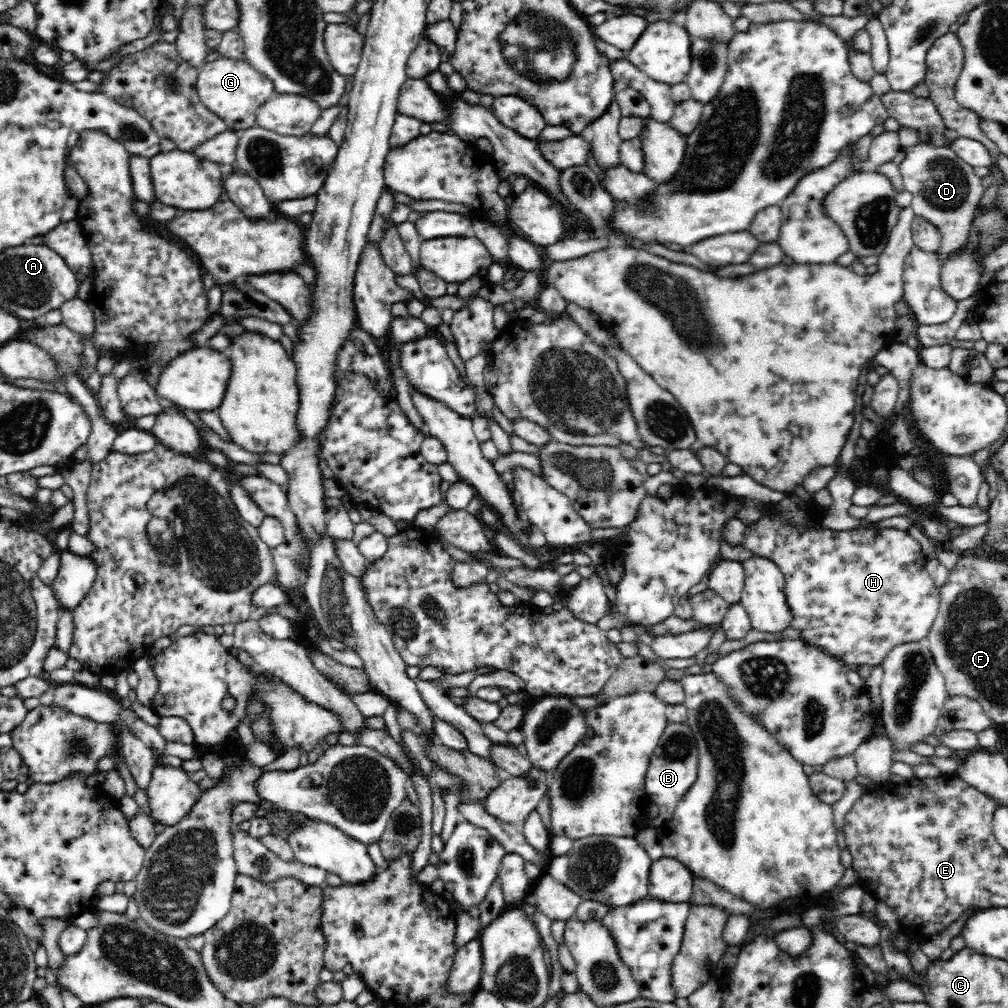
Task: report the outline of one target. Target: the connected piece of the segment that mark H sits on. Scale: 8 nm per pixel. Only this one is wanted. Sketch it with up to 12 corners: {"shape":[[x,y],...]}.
{"shape":[[788,528],[745,548],[793,628],[849,667],[926,638],[940,590],[898,528]]}

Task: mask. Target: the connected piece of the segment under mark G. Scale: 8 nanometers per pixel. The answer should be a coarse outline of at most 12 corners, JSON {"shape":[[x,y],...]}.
{"shape":[[224,55],[199,70],[200,101],[228,129],[257,127],[273,81]]}

